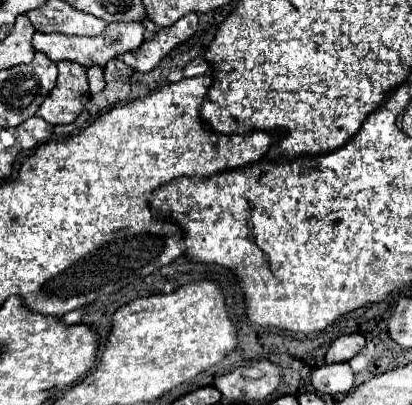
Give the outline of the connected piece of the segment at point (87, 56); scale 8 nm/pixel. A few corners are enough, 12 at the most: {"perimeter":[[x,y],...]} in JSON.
{"perimeter":[[141,22],[107,24],[93,38],[35,32],[53,62],[105,66],[137,50]]}

